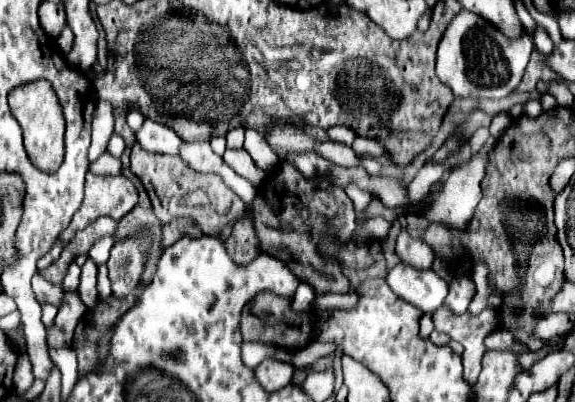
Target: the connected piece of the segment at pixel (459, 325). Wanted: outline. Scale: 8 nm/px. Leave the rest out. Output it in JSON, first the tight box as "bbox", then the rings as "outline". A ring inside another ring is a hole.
{"bbox":[433,308,499,384],"outline":[[[445,308],[435,310],[433,314],[433,322],[435,322],[435,330],[451,336],[453,340],[457,340],[459,344],[463,344],[465,352],[461,356],[463,360],[463,378],[467,384],[475,384],[481,372],[481,358],[485,354],[485,336],[489,332],[493,332],[493,326],[499,324],[497,316],[489,316],[489,314],[453,314]]]}

